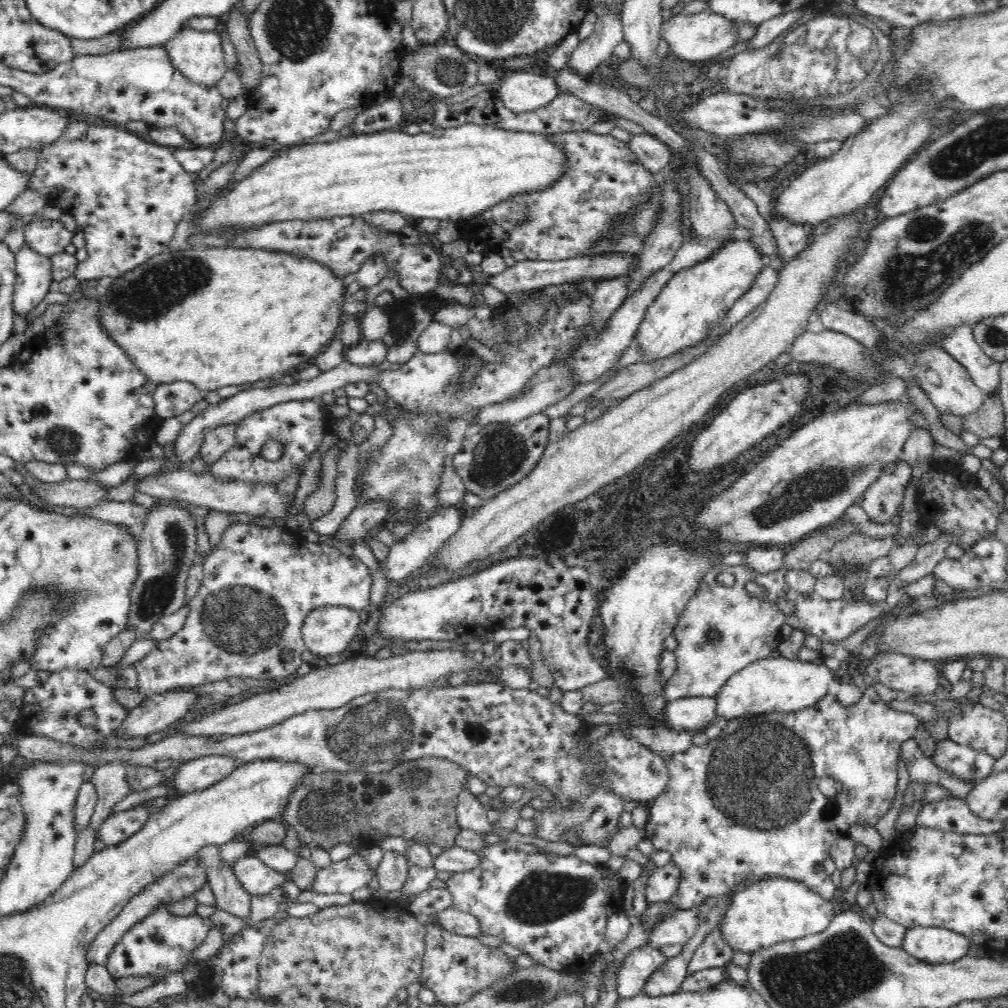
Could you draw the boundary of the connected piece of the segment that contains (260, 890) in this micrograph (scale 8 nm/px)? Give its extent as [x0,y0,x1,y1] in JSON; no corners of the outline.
[233,856,291,896]

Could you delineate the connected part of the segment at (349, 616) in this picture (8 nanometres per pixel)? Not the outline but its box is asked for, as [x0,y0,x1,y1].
[302,606,360,656]

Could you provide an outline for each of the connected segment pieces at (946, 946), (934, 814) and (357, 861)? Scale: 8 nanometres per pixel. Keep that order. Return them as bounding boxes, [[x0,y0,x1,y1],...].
[[903,926,971,963],[917,798,1004,834],[309,852,377,894]]

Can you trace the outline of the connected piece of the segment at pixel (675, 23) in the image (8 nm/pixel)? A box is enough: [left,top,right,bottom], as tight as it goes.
[660,10,738,62]

